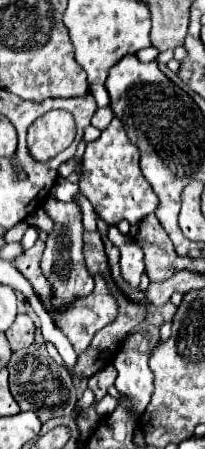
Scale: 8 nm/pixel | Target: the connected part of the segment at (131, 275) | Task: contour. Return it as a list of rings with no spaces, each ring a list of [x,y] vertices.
[[[109,227],[109,233],[107,233],[109,241],[117,245],[119,253],[121,253],[121,275],[133,285],[137,287],[139,285],[139,277],[145,269],[145,263],[143,263],[143,249],[139,247],[139,243],[135,241],[133,235],[123,235],[119,229],[115,227]]]

